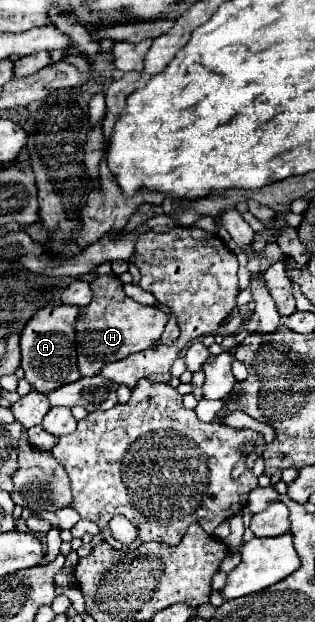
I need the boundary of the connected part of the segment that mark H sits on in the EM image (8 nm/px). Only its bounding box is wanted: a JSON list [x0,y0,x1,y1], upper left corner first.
[75,275,169,377]

